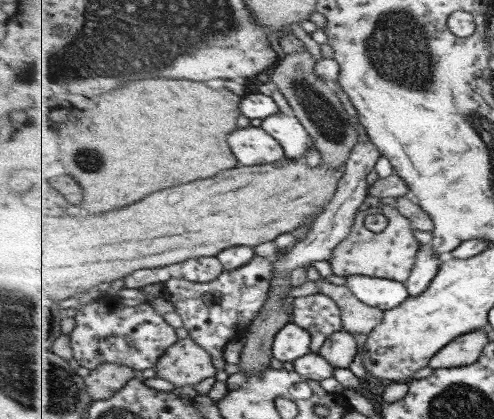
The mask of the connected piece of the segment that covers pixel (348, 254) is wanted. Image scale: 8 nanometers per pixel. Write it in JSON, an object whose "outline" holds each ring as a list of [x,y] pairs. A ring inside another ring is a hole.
{"outline":[[[378,203],[364,211],[359,211],[349,236],[334,248],[329,262],[333,274],[343,277],[361,274],[375,278],[388,278],[397,282],[409,281],[421,247],[415,238],[415,229],[410,218],[389,204]],[[369,214],[383,214],[388,219],[387,226],[380,233],[373,234],[365,226],[365,218]]]}

